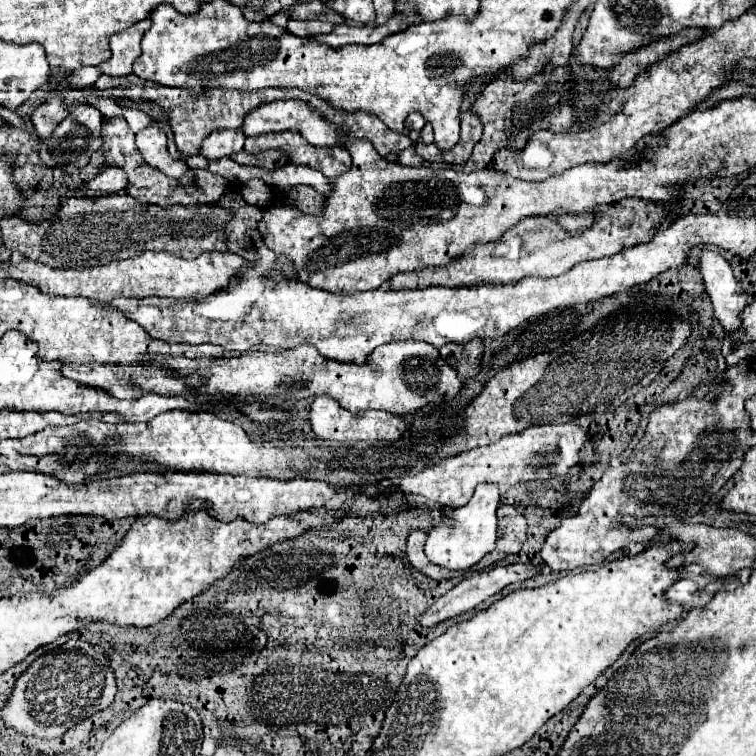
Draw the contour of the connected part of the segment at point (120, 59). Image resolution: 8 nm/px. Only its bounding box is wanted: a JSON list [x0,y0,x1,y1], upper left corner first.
[100,21,150,77]

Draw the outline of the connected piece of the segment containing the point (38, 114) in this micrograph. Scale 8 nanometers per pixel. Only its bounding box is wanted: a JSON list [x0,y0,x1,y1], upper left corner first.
[32,101,68,139]

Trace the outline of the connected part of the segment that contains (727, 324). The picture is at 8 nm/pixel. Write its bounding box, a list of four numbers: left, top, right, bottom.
[698,251,746,331]

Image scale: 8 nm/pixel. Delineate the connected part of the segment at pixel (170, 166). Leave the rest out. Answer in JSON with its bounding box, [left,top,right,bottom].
[136,119,188,177]

